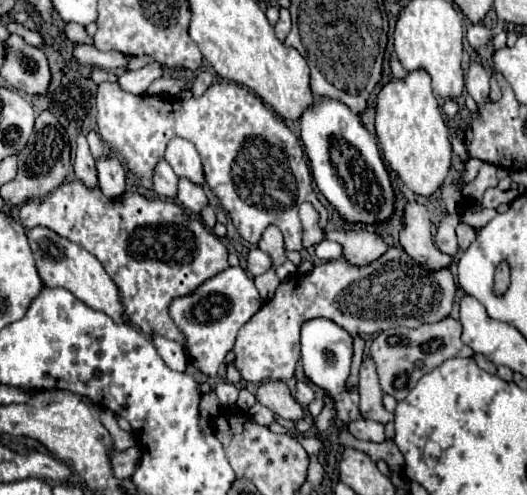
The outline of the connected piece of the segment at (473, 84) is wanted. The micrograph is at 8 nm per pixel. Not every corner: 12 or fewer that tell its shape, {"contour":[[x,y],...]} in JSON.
{"contour":[[470,63],[466,91],[480,107],[488,101],[490,73]]}

